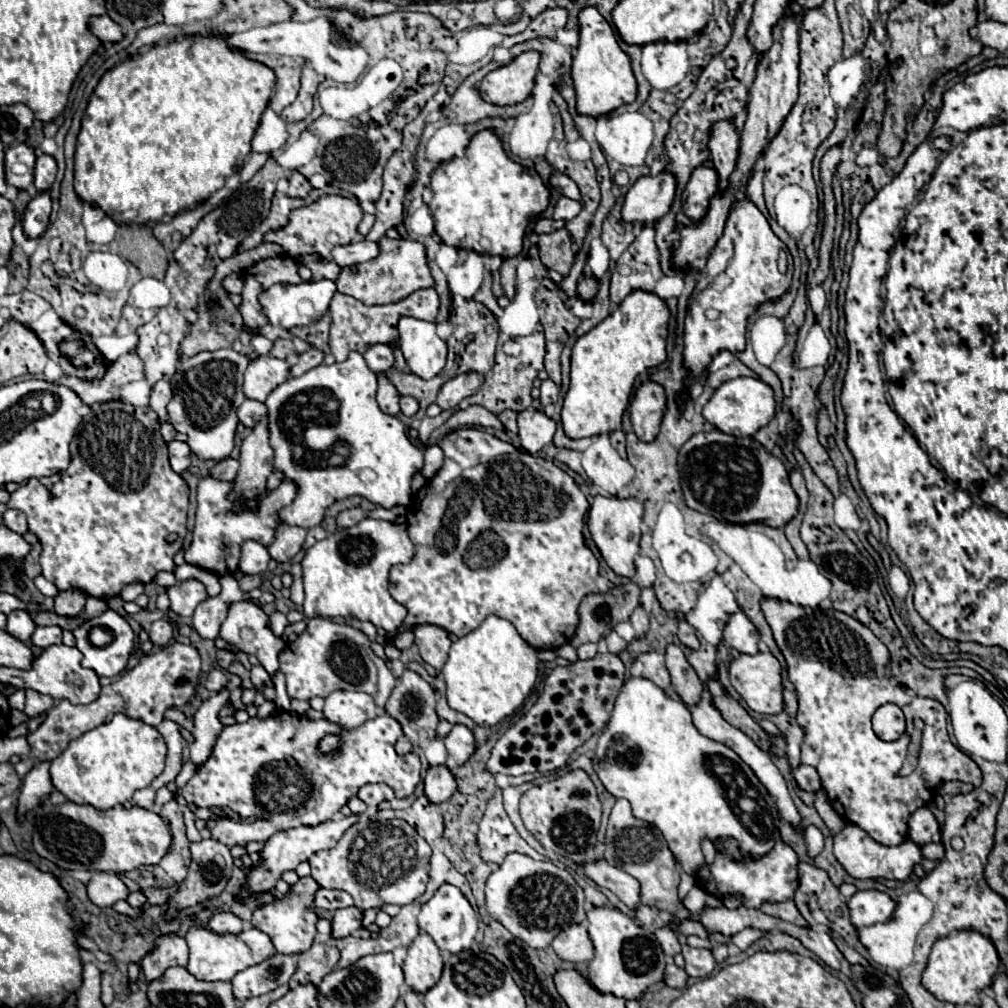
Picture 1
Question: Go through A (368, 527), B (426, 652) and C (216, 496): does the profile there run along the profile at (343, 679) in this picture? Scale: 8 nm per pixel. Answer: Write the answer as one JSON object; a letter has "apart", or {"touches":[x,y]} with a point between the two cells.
{"A":{"touches":[326,617]},"B":"apart","C":"apart"}

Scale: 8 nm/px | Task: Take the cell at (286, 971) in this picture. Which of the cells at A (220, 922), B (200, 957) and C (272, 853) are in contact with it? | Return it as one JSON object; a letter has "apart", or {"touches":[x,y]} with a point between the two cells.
{"A":"apart","B":{"touches":[251,966]},"C":"apart"}

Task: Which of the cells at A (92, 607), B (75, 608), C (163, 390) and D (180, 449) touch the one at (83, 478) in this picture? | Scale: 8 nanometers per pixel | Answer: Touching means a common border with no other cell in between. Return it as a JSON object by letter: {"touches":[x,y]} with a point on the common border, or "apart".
{"A":{"touches":[96,597]},"B":{"touches":[75,588]},"C":{"touches":[155,412]},"D":{"touches":[169,461]}}

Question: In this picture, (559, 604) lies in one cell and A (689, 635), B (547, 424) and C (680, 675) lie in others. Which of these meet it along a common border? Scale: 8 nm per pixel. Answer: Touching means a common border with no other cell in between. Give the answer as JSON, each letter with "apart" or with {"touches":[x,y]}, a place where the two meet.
{"A":"apart","B":{"touches":[527,452]},"C":"apart"}

